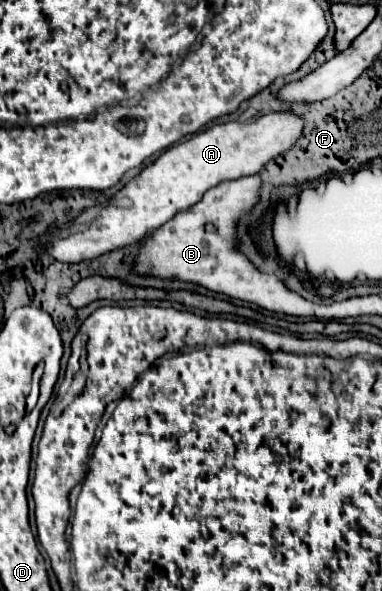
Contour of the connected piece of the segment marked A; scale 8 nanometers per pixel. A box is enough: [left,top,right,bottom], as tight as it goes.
[48,112,304,262]

